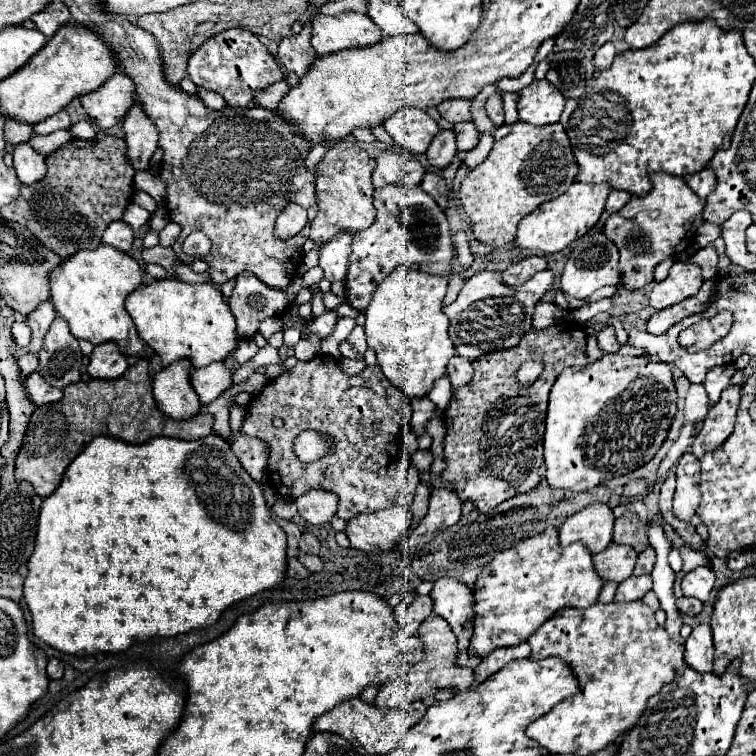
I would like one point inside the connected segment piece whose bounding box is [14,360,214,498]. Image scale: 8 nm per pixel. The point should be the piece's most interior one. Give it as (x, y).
(124, 408)

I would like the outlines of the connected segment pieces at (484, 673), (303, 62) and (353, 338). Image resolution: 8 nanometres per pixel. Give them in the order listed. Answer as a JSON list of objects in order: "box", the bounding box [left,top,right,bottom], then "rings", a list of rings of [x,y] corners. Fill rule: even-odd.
[{"box":[474,644,530,684],"rings":[[[518,644],[516,648],[498,648],[496,652],[490,652],[480,666],[474,670],[476,676],[476,684],[482,684],[486,678],[490,678],[492,674],[496,674],[500,668],[504,668],[508,662],[516,660],[516,658],[528,658],[530,656],[530,644]]]},{"box":[276,22,318,76],"rings":[[[306,22],[300,34],[284,38],[280,42],[276,60],[288,72],[304,76],[308,72],[308,68],[312,66],[312,62],[318,58],[316,52],[314,52],[314,48],[312,48],[312,44],[310,44],[310,32],[312,32],[312,24]]]},{"box":[348,326,366,354],"rings":[[[356,326],[352,332],[350,332],[350,336],[348,336],[348,342],[352,344],[352,348],[356,350],[356,354],[364,354],[366,352],[366,334],[364,334],[364,328],[362,326]]]}]

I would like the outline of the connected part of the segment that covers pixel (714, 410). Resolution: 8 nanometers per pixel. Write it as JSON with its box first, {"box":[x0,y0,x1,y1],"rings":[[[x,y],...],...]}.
{"box":[692,386,740,458],"rings":[[[728,386],[716,406],[710,408],[700,434],[692,442],[692,454],[702,458],[706,452],[716,450],[728,440],[734,430],[736,410],[740,404],[740,386]]]}

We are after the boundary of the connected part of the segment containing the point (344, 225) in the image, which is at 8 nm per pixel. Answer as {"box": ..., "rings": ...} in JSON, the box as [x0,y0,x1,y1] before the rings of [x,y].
{"box":[310,140,376,242],"rings":[[[342,140],[340,144],[332,146],[326,156],[316,164],[316,202],[318,202],[318,216],[310,224],[310,240],[314,242],[328,242],[338,232],[360,232],[366,230],[374,218],[376,208],[372,206],[372,172],[376,162],[356,146],[356,142]]]}

